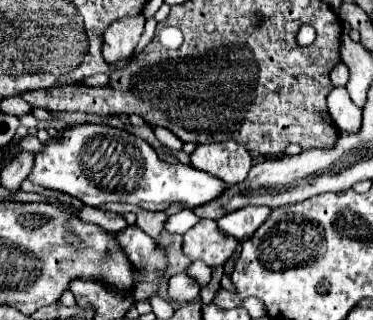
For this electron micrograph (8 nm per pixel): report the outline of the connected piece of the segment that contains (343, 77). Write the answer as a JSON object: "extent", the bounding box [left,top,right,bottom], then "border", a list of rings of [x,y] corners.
{"extent":[331,64,349,86],"border":[[[337,64],[333,70],[331,70],[331,84],[333,86],[345,86],[349,80],[349,72],[345,68],[345,64]]]}

